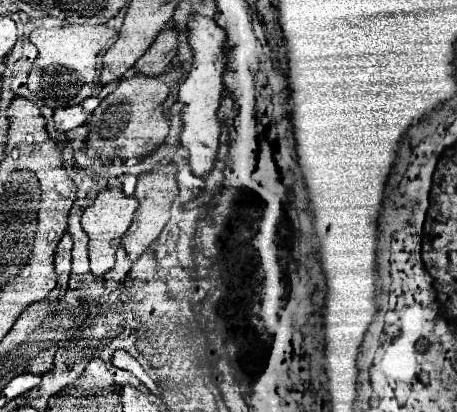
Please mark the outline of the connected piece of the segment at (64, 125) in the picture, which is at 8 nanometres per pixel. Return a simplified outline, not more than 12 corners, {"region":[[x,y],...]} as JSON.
{"region":[[83,106],[55,110],[55,128],[73,130],[87,120]]}

